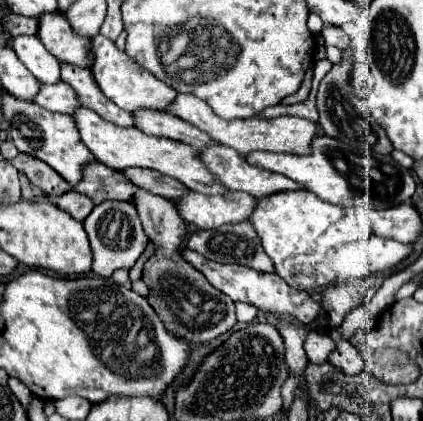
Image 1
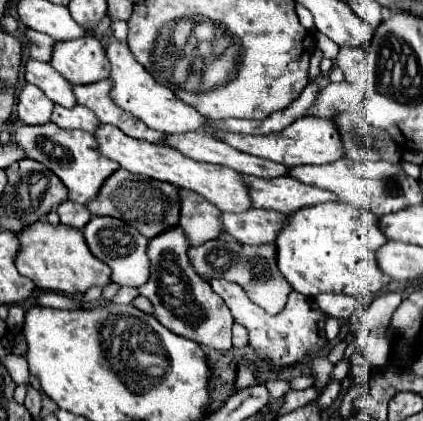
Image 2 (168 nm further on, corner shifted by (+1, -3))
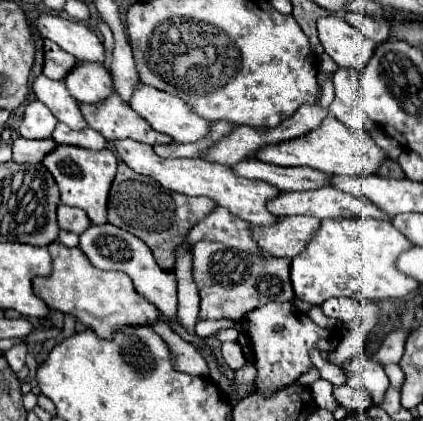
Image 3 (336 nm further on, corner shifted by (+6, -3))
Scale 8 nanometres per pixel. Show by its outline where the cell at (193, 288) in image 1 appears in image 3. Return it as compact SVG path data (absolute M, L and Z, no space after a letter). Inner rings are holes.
M222 343L220 345L220 353L222 353L226 365L232 371L238 371L240 367L246 365L246 357L244 357L244 353L242 353L242 349L240 349L238 343Z

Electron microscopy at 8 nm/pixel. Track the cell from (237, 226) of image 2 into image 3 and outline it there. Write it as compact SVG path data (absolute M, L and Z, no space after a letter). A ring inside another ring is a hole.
M282 217L278 225L252 227L252 233L266 253L294 259L316 235L318 225L320 221L316 217Z

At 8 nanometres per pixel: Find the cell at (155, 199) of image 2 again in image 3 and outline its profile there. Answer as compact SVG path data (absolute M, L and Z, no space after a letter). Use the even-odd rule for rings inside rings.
M126 163L118 165L114 185L108 199L108 221L136 237L140 237L152 251L156 263L164 271L172 271L176 265L176 251L180 245L188 243L190 229L200 223L216 207L214 201L206 197L188 197L162 189L154 179L134 173Z

